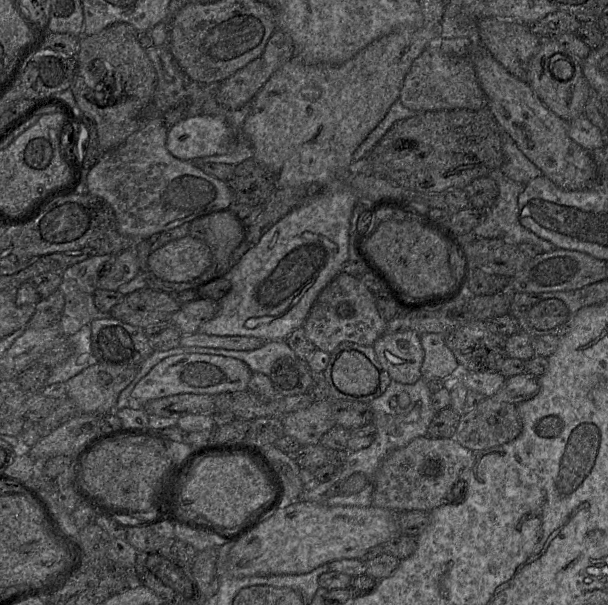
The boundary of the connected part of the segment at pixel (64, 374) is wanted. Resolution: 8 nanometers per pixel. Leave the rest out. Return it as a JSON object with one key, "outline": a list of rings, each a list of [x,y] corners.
{"outline":[[[89,325],[83,326],[68,339],[73,344],[74,353],[65,362],[51,369],[45,386],[58,382],[66,383],[85,368],[99,362],[92,353],[91,328]]]}

